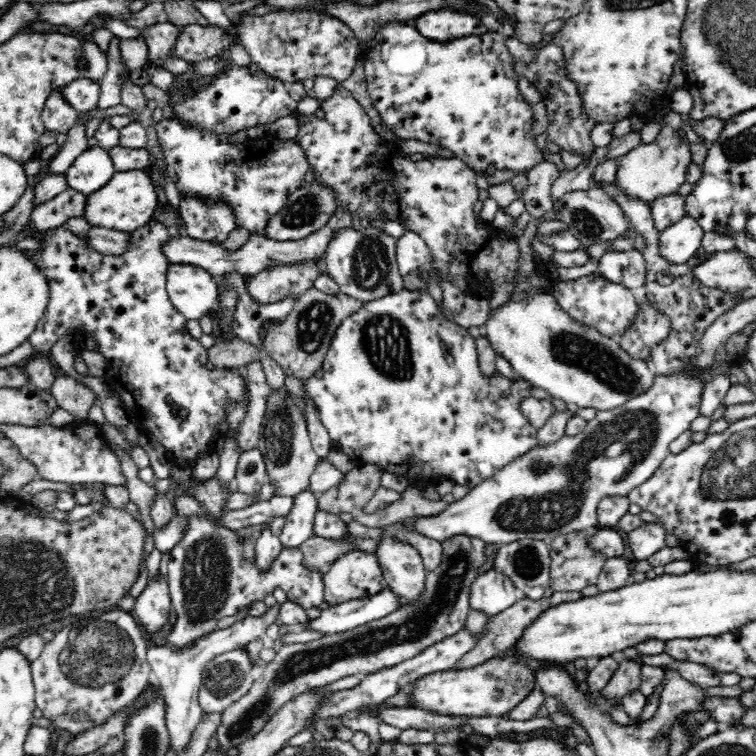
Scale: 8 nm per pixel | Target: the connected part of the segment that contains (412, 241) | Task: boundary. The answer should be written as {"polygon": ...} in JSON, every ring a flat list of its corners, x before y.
{"polygon":[[410,231,399,238,396,257,401,276,428,269,433,264,428,244,418,234]]}

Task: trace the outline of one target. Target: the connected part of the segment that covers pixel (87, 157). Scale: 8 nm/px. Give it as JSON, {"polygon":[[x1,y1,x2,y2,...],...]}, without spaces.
{"polygon":[[99,146,85,150,64,173,68,187,92,194,100,190,116,172,110,153]]}

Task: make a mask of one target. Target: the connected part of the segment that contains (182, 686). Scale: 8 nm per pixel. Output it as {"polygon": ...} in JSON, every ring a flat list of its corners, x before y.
{"polygon":[[274,602,274,606,268,606,267,612,261,617,247,615,226,629,216,629,188,648,174,648,174,646,166,645,155,645,148,648,146,660,150,664,153,679,159,684,163,694,167,713,166,725,174,753,185,752,190,740,192,740,194,730,199,726,200,720,204,716,199,704,199,691,205,664,223,652,242,648,252,640,264,637,266,628,279,618,280,605,280,603]]}

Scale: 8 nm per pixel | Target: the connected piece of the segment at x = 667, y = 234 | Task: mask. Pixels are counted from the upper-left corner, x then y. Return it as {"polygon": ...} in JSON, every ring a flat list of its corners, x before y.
{"polygon":[[684,216,660,233,660,255,671,264,685,264,701,247,705,231,692,216]]}

